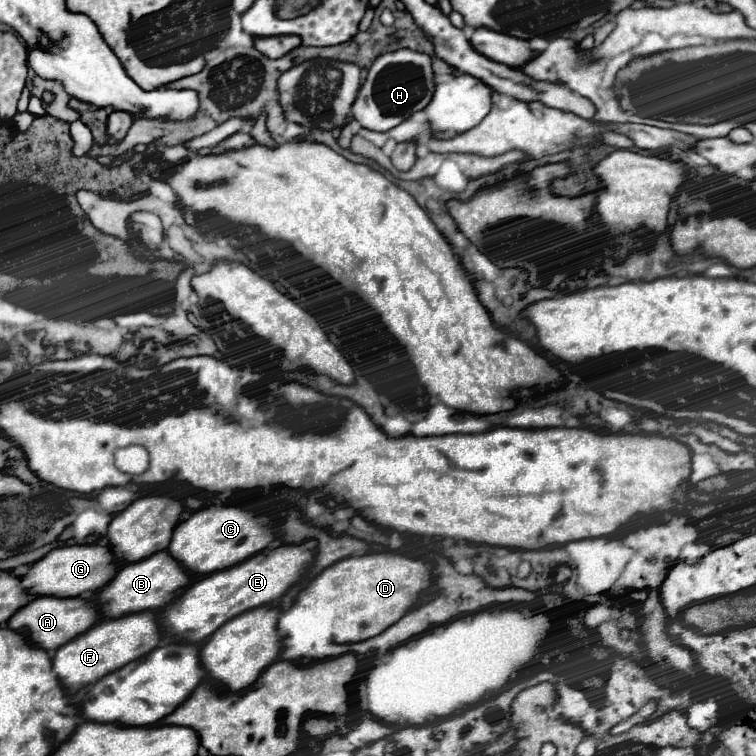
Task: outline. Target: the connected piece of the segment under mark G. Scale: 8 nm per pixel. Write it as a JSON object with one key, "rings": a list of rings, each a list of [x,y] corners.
{"rings":[[[71,545],[57,547],[47,553],[41,561],[37,561],[27,575],[23,575],[25,587],[29,587],[31,595],[57,595],[57,597],[79,597],[89,595],[105,587],[113,575],[117,575],[119,567],[115,563],[115,555],[107,545]]]}

